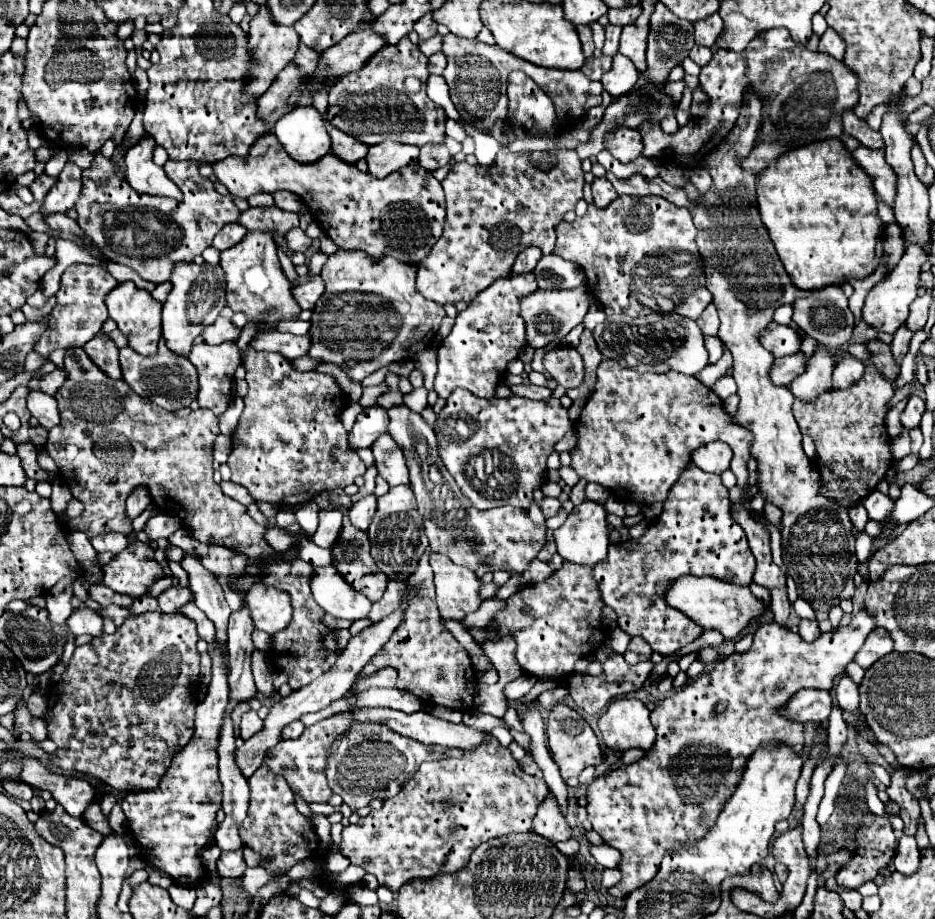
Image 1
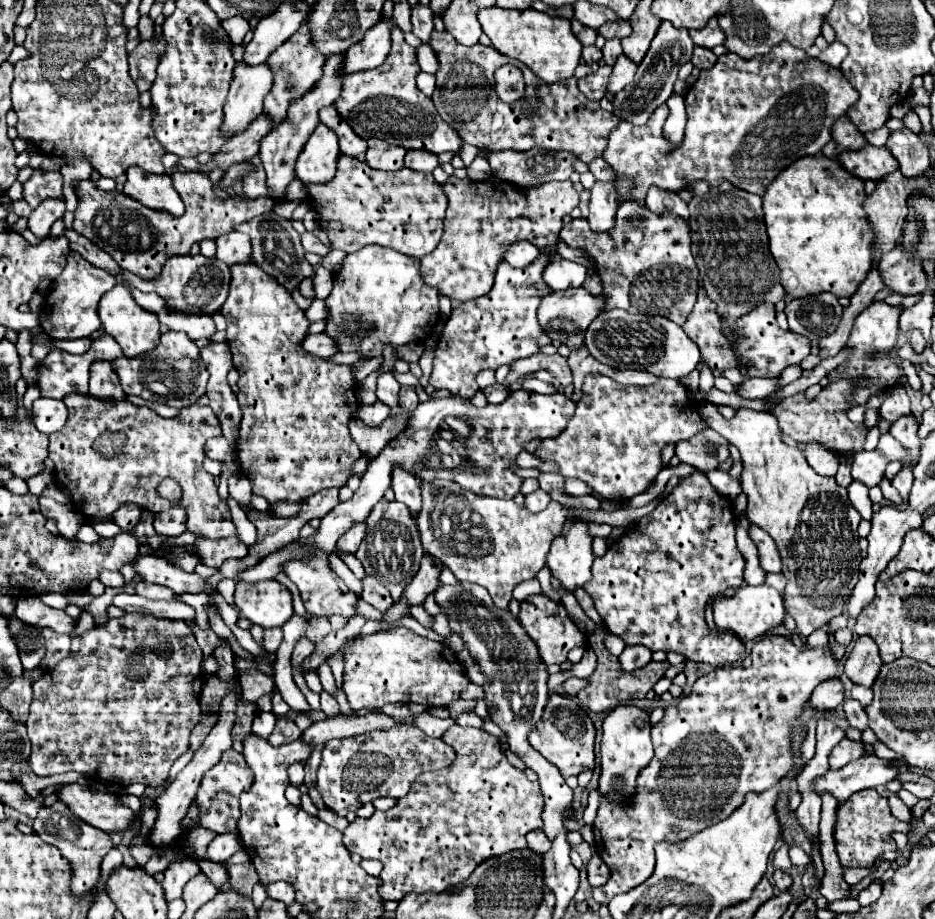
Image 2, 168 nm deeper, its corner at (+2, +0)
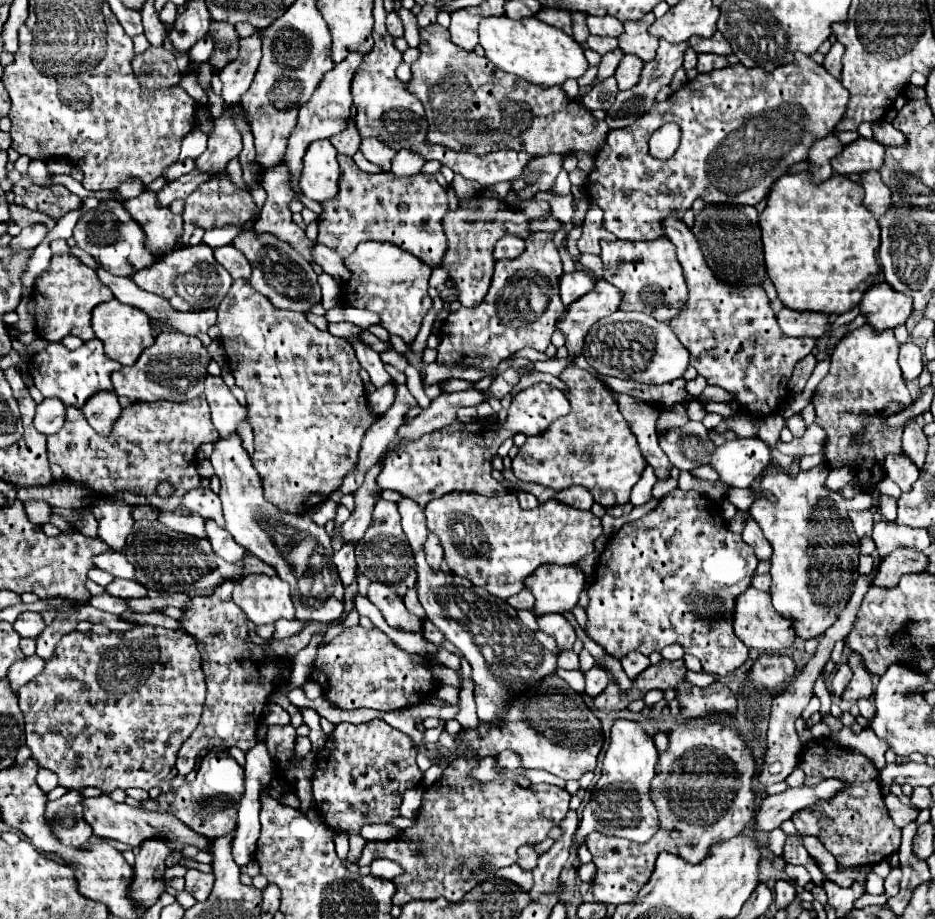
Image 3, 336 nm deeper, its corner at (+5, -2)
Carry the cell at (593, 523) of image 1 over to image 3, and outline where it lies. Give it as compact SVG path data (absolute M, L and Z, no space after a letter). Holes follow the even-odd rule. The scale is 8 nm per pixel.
M578 565L574 567L538 567L534 575L526 577L526 587L536 597L534 615L572 611L578 603L580 591L586 587L586 575Z

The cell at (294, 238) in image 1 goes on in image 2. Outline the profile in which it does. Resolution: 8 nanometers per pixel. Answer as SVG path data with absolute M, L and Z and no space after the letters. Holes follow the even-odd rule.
M303 233L301 235L301 243L303 243L303 247L305 247L307 253L315 253L319 257L325 257L329 253L329 247L323 245L313 233Z

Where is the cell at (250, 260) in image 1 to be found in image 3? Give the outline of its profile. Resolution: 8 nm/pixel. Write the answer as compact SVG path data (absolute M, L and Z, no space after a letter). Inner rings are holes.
M236 279L228 291L228 295L222 299L220 307L218 307L218 323L220 327L220 343L226 351L226 357L228 357L228 365L230 365L230 371L236 379L236 385L244 389L246 393L246 407L248 407L248 423L254 431L254 455L252 455L252 463L254 463L254 469L258 471L258 475L262 477L262 489L264 489L264 497L274 503L278 509L284 509L284 511L290 511L290 513L306 513L308 507L312 507L316 503L316 495L328 495L330 491L338 489L342 479L348 475L348 471L354 467L356 463L356 457L358 457L358 449L360 449L360 439L364 437L366 429L374 423L374 419L378 415L370 413L366 409L366 393L364 393L364 385L362 385L362 379L358 375L360 371L360 363L354 355L354 347L350 347L350 343L346 339L338 339L338 337L332 337L330 333L326 331L320 331L318 327L314 327L306 317L304 313L296 313L296 311L282 311L282 309L276 309L270 299L266 299L266 295L258 295L258 291L254 291L254 287L246 281L246 279Z

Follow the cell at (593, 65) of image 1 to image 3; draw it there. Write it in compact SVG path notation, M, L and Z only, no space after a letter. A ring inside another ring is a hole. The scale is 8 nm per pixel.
M610 77L610 79L604 79L600 83L596 83L584 97L582 97L582 103L584 107L588 109L604 109L608 111L616 99L616 93L618 93L618 87L616 87L616 79Z

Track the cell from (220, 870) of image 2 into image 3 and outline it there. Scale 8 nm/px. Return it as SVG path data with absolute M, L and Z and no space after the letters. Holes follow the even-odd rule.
M188 869L184 879L186 879L186 891L190 891L196 897L196 901L206 901L208 899L208 895L212 891L212 883L214 883L212 873L202 873L198 869Z

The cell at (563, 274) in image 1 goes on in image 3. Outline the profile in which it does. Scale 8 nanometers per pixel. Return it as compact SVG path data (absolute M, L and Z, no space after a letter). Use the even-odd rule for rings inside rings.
M574 271L574 273L564 273L562 279L558 281L558 291L562 297L564 305L570 305L572 301L580 299L584 293L588 293L594 287L594 279L590 279L586 273L582 271Z

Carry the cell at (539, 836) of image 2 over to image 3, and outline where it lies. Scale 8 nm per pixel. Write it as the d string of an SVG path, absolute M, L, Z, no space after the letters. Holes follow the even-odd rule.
M526 845L526 847L520 847L518 849L518 861L516 861L520 867L524 869L534 869L536 863L538 863L538 853L534 849L534 845Z

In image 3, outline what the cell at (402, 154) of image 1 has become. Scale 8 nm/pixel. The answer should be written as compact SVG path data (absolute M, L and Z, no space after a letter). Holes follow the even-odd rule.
M374 137L362 139L360 151L364 153L364 157L366 157L370 163L378 165L378 167L384 169L384 171L390 171L390 163L392 163L392 159L394 159L394 155L396 155L396 151L392 151L388 145L384 145L382 141L378 141L378 139L374 139Z

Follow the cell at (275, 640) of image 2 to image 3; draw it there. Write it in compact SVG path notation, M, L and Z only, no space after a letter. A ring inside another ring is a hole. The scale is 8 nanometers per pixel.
M292 619L292 621L278 621L272 639L288 639L288 637L296 635L304 625L306 625L306 623L298 621L298 619Z

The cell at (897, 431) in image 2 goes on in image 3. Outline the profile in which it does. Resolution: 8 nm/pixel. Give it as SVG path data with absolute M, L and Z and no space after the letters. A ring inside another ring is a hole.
M902 453L886 455L884 469L886 469L888 477L902 491L910 491L910 487L914 485L914 479L918 479L918 467L914 467L914 463L910 463L910 459L906 459L906 455L902 455Z

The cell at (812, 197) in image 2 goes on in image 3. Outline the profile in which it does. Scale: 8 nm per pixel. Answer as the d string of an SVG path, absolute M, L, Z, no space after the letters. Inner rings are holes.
M788 173L774 183L768 193L768 203L760 213L760 229L764 243L766 273L772 279L780 301L796 311L844 313L860 303L864 291L882 281L878 263L880 227L876 217L862 205L864 191L846 175L834 173L824 183L814 183L808 173Z

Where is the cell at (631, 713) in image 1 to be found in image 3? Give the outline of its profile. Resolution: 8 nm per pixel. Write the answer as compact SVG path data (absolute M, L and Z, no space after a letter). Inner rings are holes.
M616 719L610 729L610 745L604 755L602 777L592 793L590 803L584 807L582 821L576 831L576 845L580 845L590 831L624 837L636 843L646 843L658 831L656 807L650 801L650 781L654 777L656 761L658 749L640 723Z

